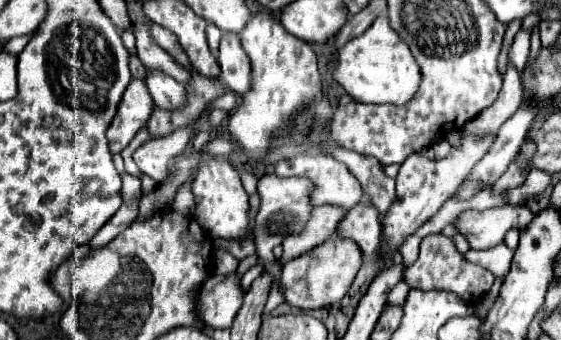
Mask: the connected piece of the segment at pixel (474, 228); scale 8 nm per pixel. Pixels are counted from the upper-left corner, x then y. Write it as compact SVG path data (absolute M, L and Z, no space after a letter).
M506 205L486 211L466 211L458 217L456 225L470 241L470 249L490 249L502 243L502 237L510 229L526 229L534 213L526 205Z

